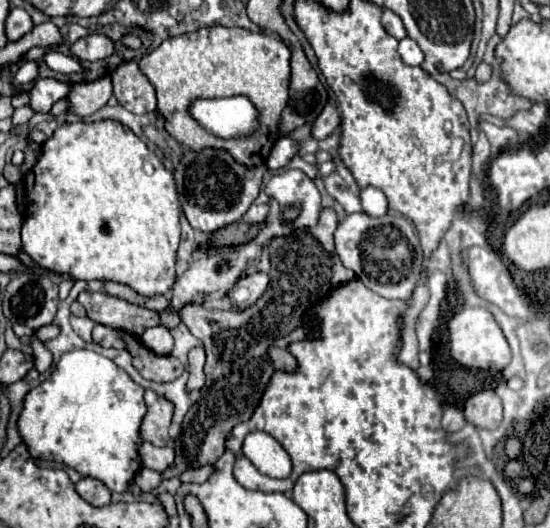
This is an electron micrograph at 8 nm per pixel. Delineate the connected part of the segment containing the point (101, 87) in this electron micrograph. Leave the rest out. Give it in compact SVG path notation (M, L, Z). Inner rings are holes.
M102 76L92 82L74 84L70 94L70 110L78 116L90 116L110 100L110 76Z

